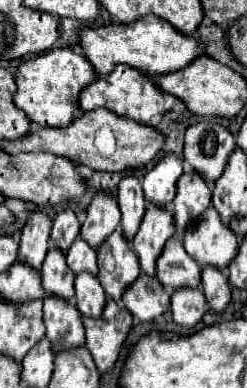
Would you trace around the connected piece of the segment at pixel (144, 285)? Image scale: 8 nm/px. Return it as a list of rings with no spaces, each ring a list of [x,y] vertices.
[[[139,274],[139,278],[121,296],[127,310],[141,322],[149,322],[169,310],[171,294],[155,276]]]

